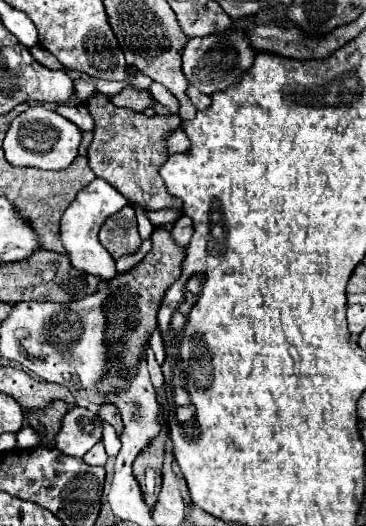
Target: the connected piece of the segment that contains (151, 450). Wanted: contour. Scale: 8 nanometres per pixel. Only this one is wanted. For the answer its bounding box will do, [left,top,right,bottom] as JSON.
[133,423,167,509]

